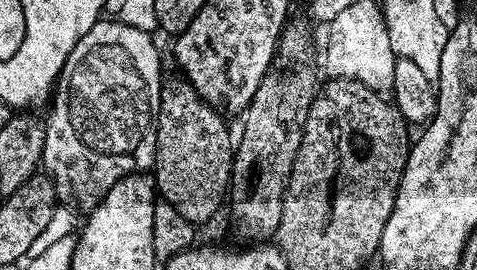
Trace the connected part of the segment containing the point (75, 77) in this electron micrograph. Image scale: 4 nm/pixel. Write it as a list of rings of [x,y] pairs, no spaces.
[[[101,19],[78,39],[74,51],[65,59],[64,72],[58,78],[50,101],[52,114],[46,117],[42,158],[43,172],[51,177],[59,204],[70,205],[77,211],[91,211],[114,183],[131,173],[153,168],[162,76],[160,53],[152,40],[153,34],[138,31],[138,27],[123,25],[118,19]]]

